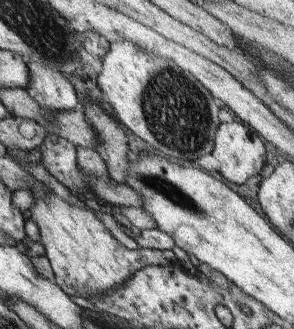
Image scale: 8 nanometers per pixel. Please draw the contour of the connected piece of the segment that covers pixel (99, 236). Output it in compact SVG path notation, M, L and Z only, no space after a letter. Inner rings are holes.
M28 186L23 188L31 190L34 197L34 205L26 213L27 219L31 218L38 226L42 244L55 275L55 282L68 295L87 299L92 294L101 294L119 286L150 263L179 263L176 255L170 251L166 251L171 255L171 259L168 259L163 250L126 248L112 236L104 223L98 219L95 211L88 206L71 205L53 191L48 193L44 190L35 191Z

